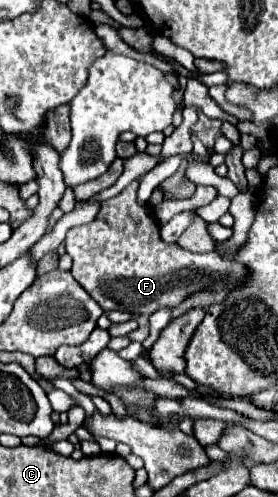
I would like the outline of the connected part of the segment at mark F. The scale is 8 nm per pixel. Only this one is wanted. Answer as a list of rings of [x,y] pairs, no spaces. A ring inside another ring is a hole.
[[[138,180],[116,198],[102,202],[98,216],[84,226],[68,230],[66,254],[72,256],[72,276],[106,310],[126,310],[150,316],[162,306],[174,308],[188,294],[210,288],[230,292],[246,274],[236,260],[224,260],[218,252],[194,254],[180,244],[168,244],[160,236],[160,224],[148,204],[138,202]]]

